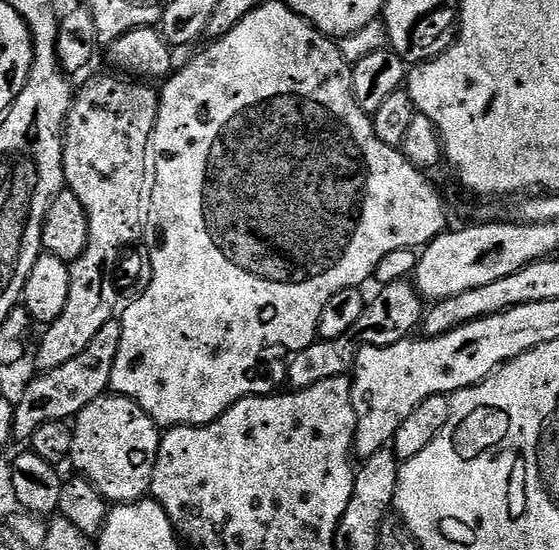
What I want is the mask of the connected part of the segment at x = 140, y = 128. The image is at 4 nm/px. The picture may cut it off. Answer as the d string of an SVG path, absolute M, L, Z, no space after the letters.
M122 75L115 76L95 76L83 89L74 93L71 101L71 109L67 115L67 126L63 133L63 169L66 174L66 187L73 194L77 194L77 198L81 198L81 206L85 206L85 212L89 218L89 242L85 246L85 254L81 254L81 258L70 261L71 281L69 282L69 302L65 302L65 310L61 310L61 314L52 324L46 325L42 329L43 337L39 340L39 353L35 356L36 369L39 372L48 372L57 366L62 366L64 362L70 362L72 358L77 358L77 354L81 354L81 350L85 350L85 346L89 346L89 342L93 342L93 338L97 338L101 326L105 326L105 322L116 319L117 309L120 307L119 296L121 300L121 288L115 285L115 267L119 264L119 259L123 256L123 251L134 242L135 239L142 237L145 232L145 221L147 218L147 202L149 199L149 173L153 168L153 141L155 138L155 127L157 126L157 114L159 113L159 92L151 89L147 82L140 82L135 78L124 78Z

